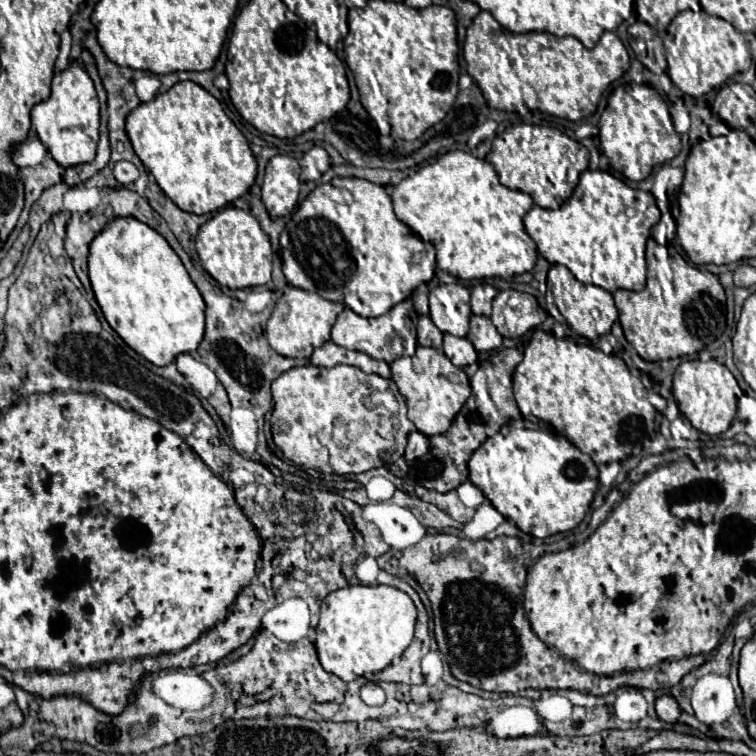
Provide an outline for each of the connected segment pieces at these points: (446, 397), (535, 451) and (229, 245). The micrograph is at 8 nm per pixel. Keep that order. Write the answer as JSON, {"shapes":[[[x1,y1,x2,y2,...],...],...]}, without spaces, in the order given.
{"shapes":[[[416,347,416,353,412,357,400,357,392,365,392,381,398,385,400,395,406,399,408,405,408,419,416,425,420,433,426,437,444,433,456,413,462,409,464,401,470,395,470,381,468,375,456,367,442,349,432,347]],[[523,418,508,421,496,435,488,437,468,461,468,479,490,499,490,503,524,533,550,537,578,527,590,509,598,489,598,467,562,435]],[[236,207,220,209,210,221,206,221,196,237,196,251,202,267,224,287,244,289,264,285,271,280,272,246,268,235,260,229,252,213]]]}

